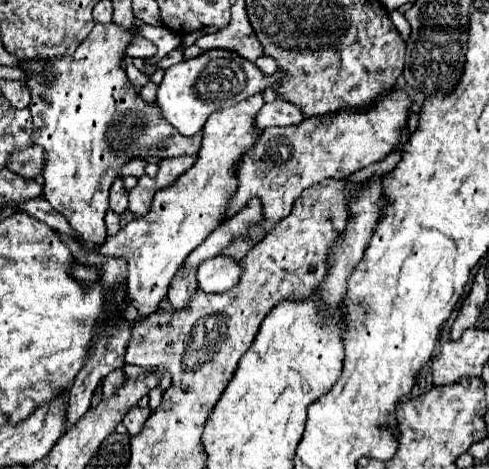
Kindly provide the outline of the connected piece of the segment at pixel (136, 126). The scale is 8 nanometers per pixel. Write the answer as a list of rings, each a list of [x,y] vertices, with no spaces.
[[[114,23],[96,25],[72,57],[24,63],[24,71],[30,73],[30,81],[26,81],[26,85],[30,87],[32,93],[32,101],[28,105],[34,119],[32,139],[46,153],[46,165],[42,169],[42,177],[44,177],[42,197],[58,213],[66,217],[66,221],[70,223],[70,227],[74,229],[76,237],[80,239],[86,251],[100,247],[108,237],[104,225],[104,213],[108,209],[108,189],[118,177],[120,167],[126,161],[140,155],[144,157],[154,155],[160,159],[192,155],[200,149],[200,141],[202,141],[202,133],[196,133],[194,137],[182,137],[178,131],[174,131],[174,127],[170,127],[160,117],[156,103],[142,101],[138,89],[128,81],[126,71],[120,65],[124,61],[122,53],[134,37],[136,33],[124,31]]]

